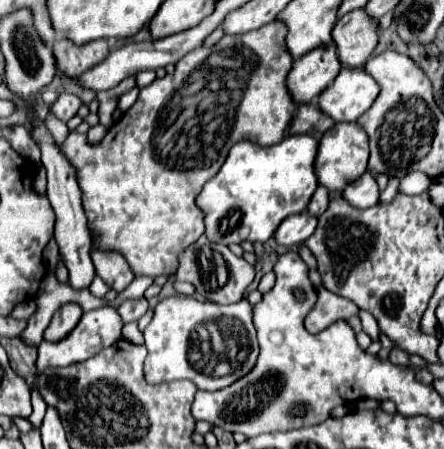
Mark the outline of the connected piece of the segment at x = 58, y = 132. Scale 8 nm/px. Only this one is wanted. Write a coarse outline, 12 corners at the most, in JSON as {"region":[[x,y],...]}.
{"region":[[49,110],[44,122],[57,145],[69,134],[67,125]]}

